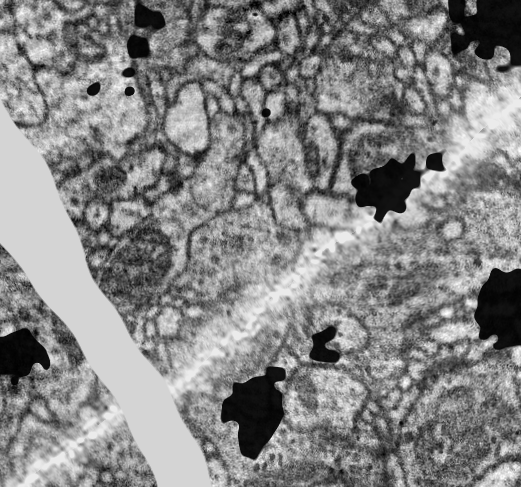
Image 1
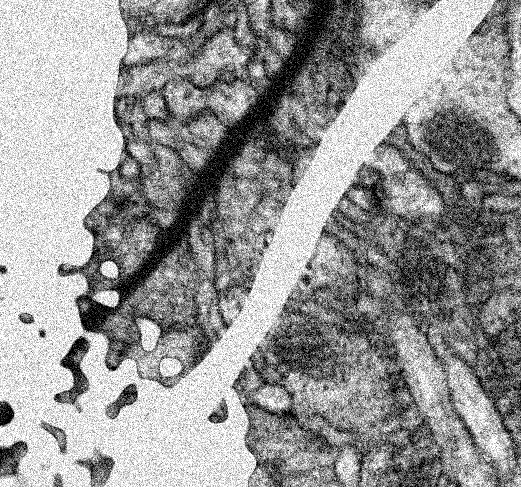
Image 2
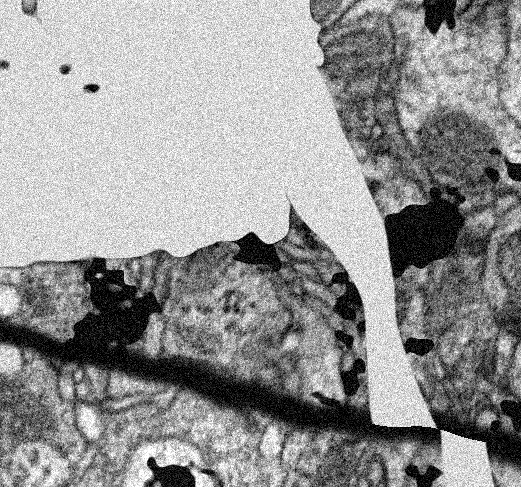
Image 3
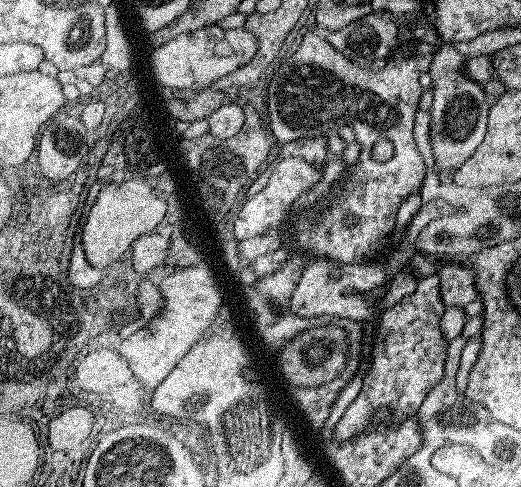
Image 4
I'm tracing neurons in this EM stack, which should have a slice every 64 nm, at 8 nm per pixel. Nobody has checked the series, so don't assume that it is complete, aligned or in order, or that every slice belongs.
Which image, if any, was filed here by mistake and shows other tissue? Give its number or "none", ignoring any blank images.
4

